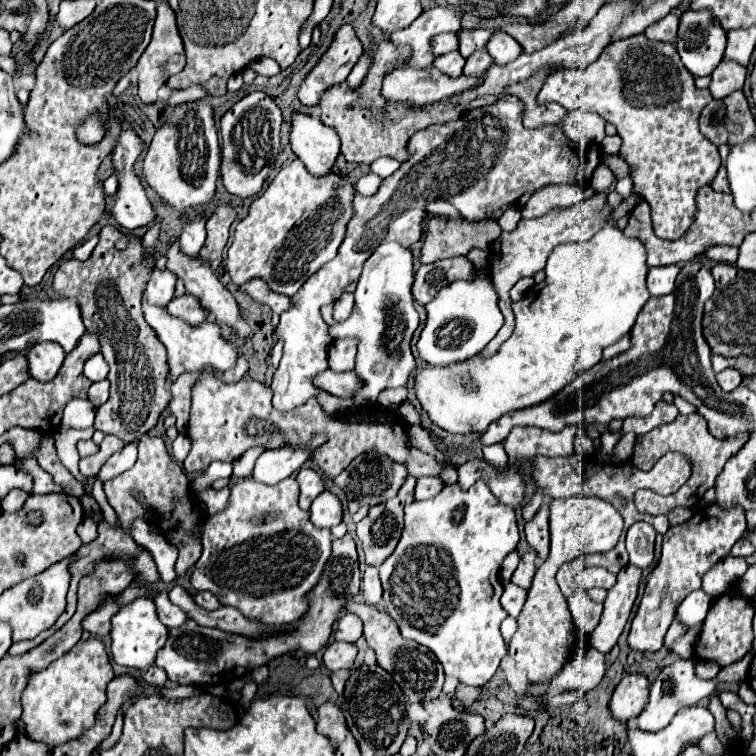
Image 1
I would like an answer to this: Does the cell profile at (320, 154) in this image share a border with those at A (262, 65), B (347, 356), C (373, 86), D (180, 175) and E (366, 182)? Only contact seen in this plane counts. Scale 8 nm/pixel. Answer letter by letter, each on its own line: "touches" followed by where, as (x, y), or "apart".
A: apart
B: apart
C: touches (335, 131)
D: apart
E: apart

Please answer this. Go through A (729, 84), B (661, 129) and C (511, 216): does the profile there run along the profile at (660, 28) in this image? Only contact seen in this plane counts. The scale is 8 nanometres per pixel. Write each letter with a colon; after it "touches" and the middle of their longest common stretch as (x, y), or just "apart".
A: apart
B: touches (657, 41)
C: apart

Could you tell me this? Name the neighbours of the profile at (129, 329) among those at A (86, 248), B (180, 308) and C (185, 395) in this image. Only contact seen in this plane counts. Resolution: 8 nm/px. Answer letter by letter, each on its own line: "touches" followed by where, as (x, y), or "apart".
A: touches (91, 252)
B: apart
C: touches (170, 394)

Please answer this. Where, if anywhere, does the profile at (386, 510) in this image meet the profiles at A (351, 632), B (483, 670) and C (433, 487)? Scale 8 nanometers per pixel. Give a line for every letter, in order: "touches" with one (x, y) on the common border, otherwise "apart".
A: apart
B: touches (401, 531)
C: touches (414, 489)

